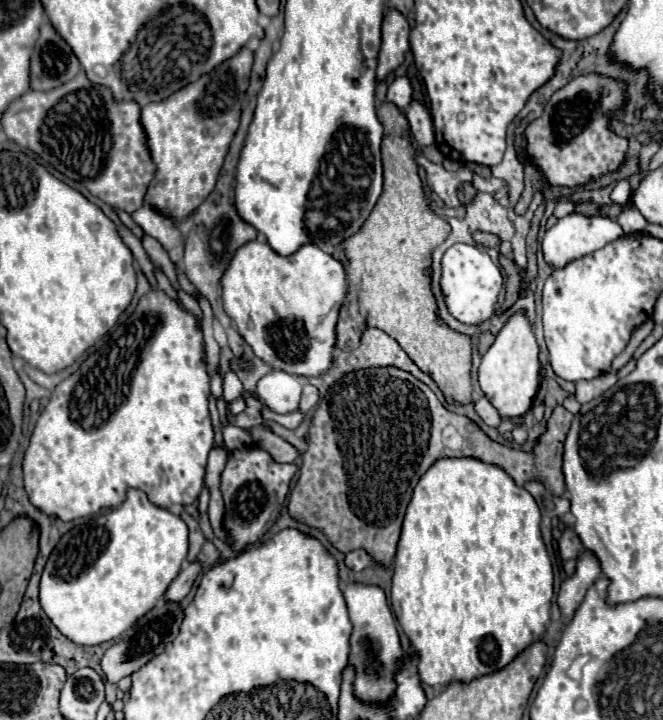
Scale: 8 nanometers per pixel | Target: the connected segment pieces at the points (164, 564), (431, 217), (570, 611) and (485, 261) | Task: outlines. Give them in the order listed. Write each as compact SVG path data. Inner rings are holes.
M128 490L128 498L112 512L68 530L52 550L40 578L40 606L62 636L80 646L94 646L122 636L164 596L188 554L188 528L180 516L154 506L144 492Z
M384 102L378 110L378 118L384 124L384 140L382 140L382 162L384 162L384 192L380 200L376 202L376 208L372 210L372 216L364 222L364 228L356 232L356 236L350 236L342 248L346 252L346 270L348 270L348 296L344 306L340 308L340 318L336 326L336 348L342 352L356 350L356 344L360 342L360 332L364 330L364 324L372 324L384 332L388 332L392 338L400 342L400 346L412 356L412 360L434 378L434 382L444 392L446 400L450 404L468 404L472 402L472 340L466 334L454 332L450 326L444 324L444 320L438 316L438 306L430 290L430 264L432 264L432 252L436 246L440 246L448 234L450 224L436 216L430 210L430 204L426 200L422 180L418 176L418 162L416 162L416 148L410 142L410 126L406 114L392 102Z
M584 550L582 556L578 556L576 562L576 572L566 578L560 586L558 592L558 606L562 610L562 616L566 616L568 620L574 616L576 608L580 606L580 600L584 600L586 590L602 576L602 568L600 562L596 558L594 552Z
M456 244L442 258L442 290L446 296L446 306L454 318L464 324L478 324L494 314L494 304L500 290L504 288L504 278L500 268L490 260L490 256L478 246Z

